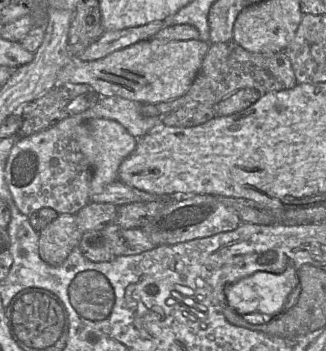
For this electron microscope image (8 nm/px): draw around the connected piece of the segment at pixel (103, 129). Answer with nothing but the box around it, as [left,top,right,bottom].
[77,118,137,198]

